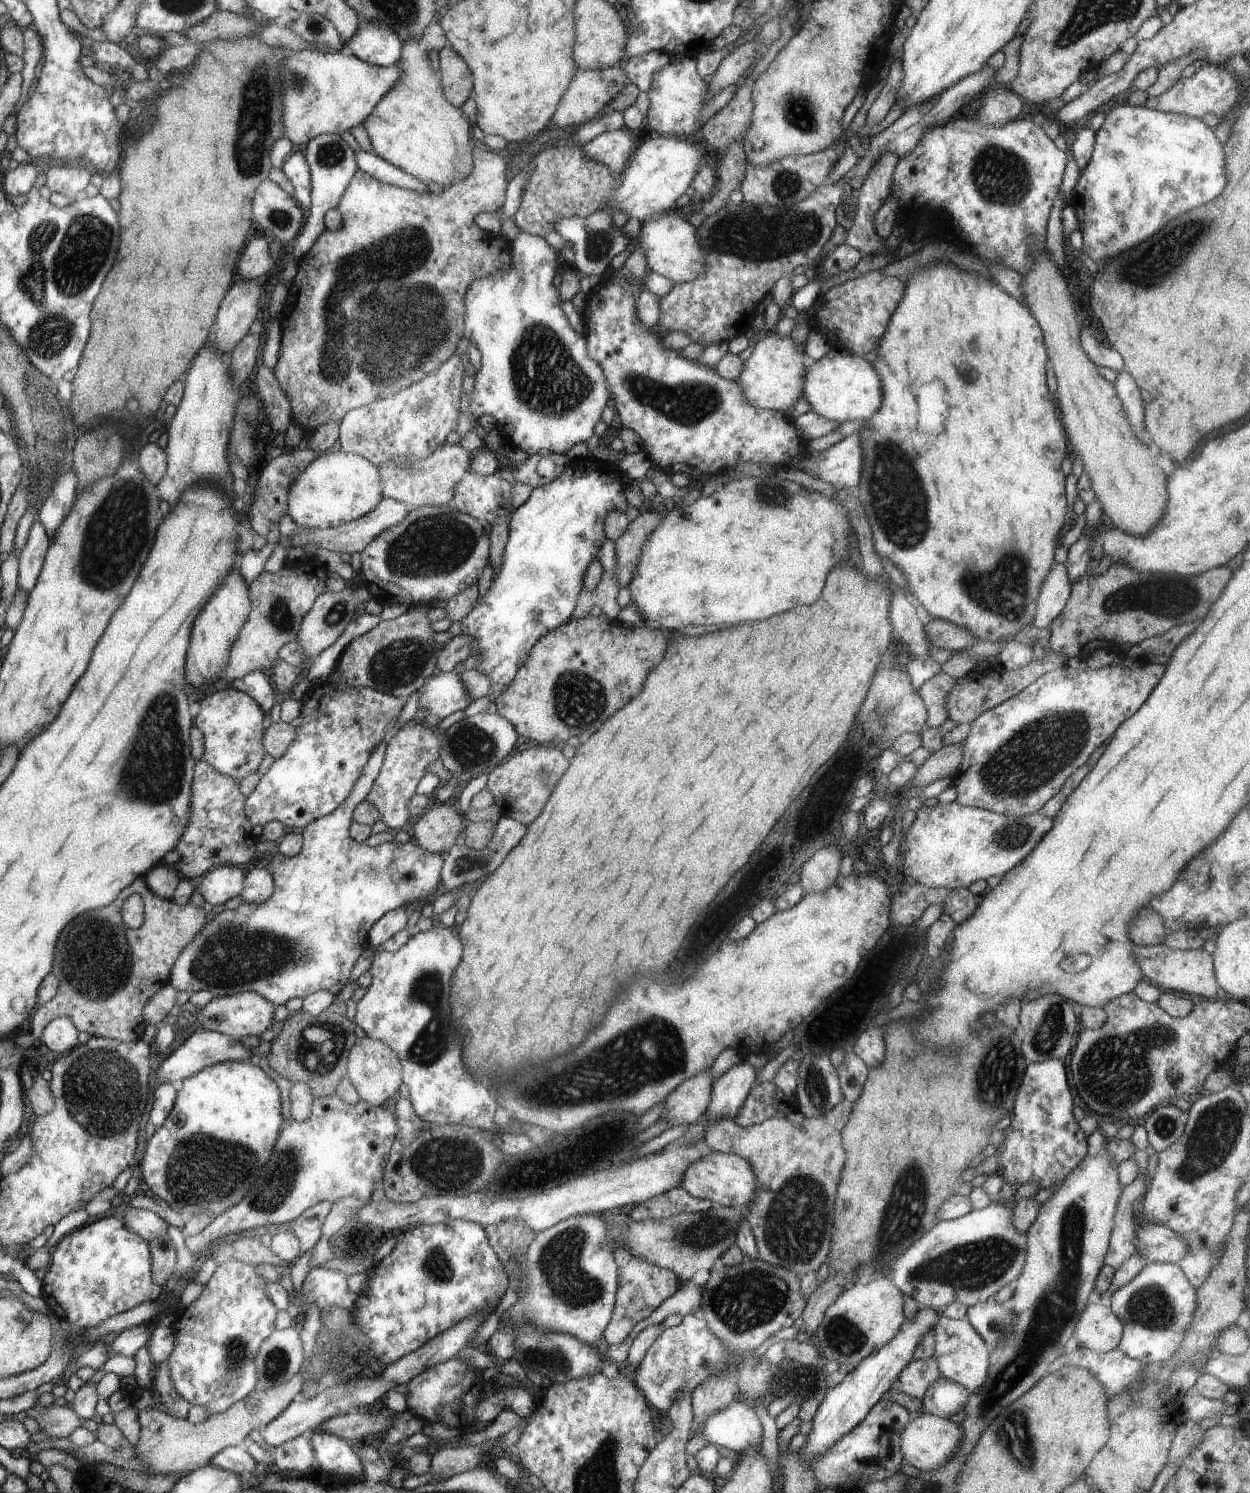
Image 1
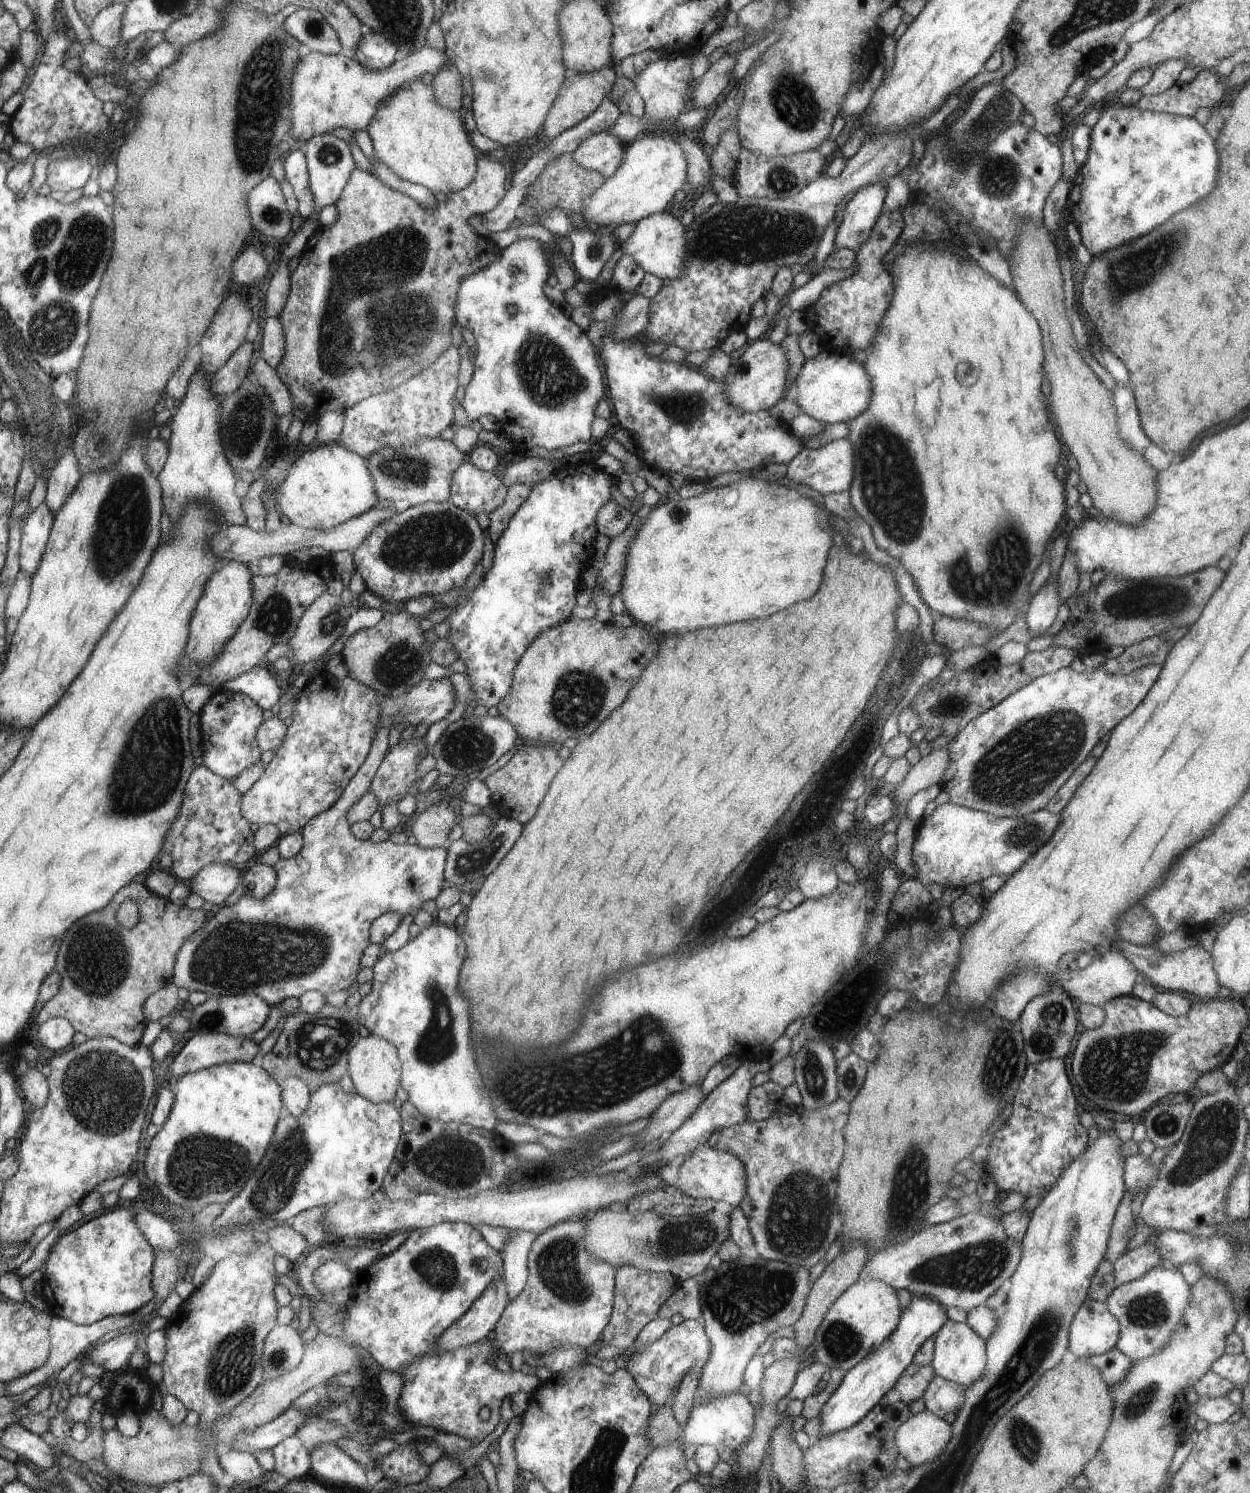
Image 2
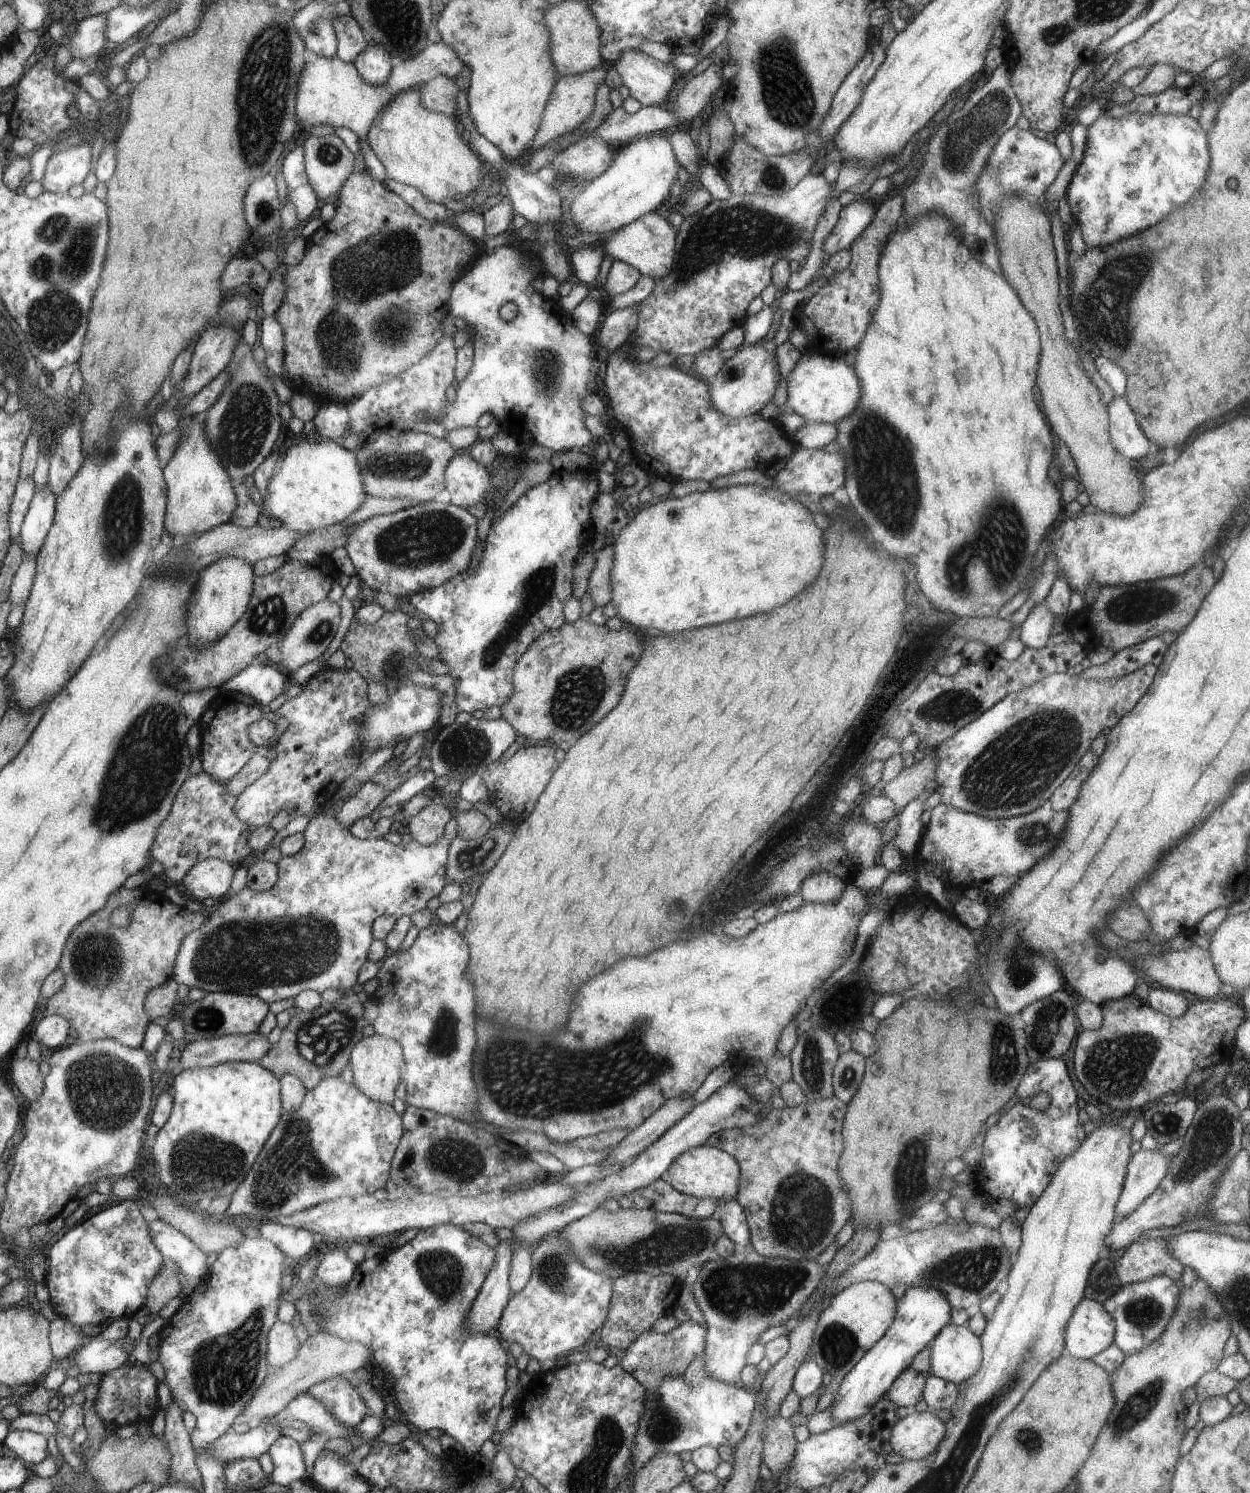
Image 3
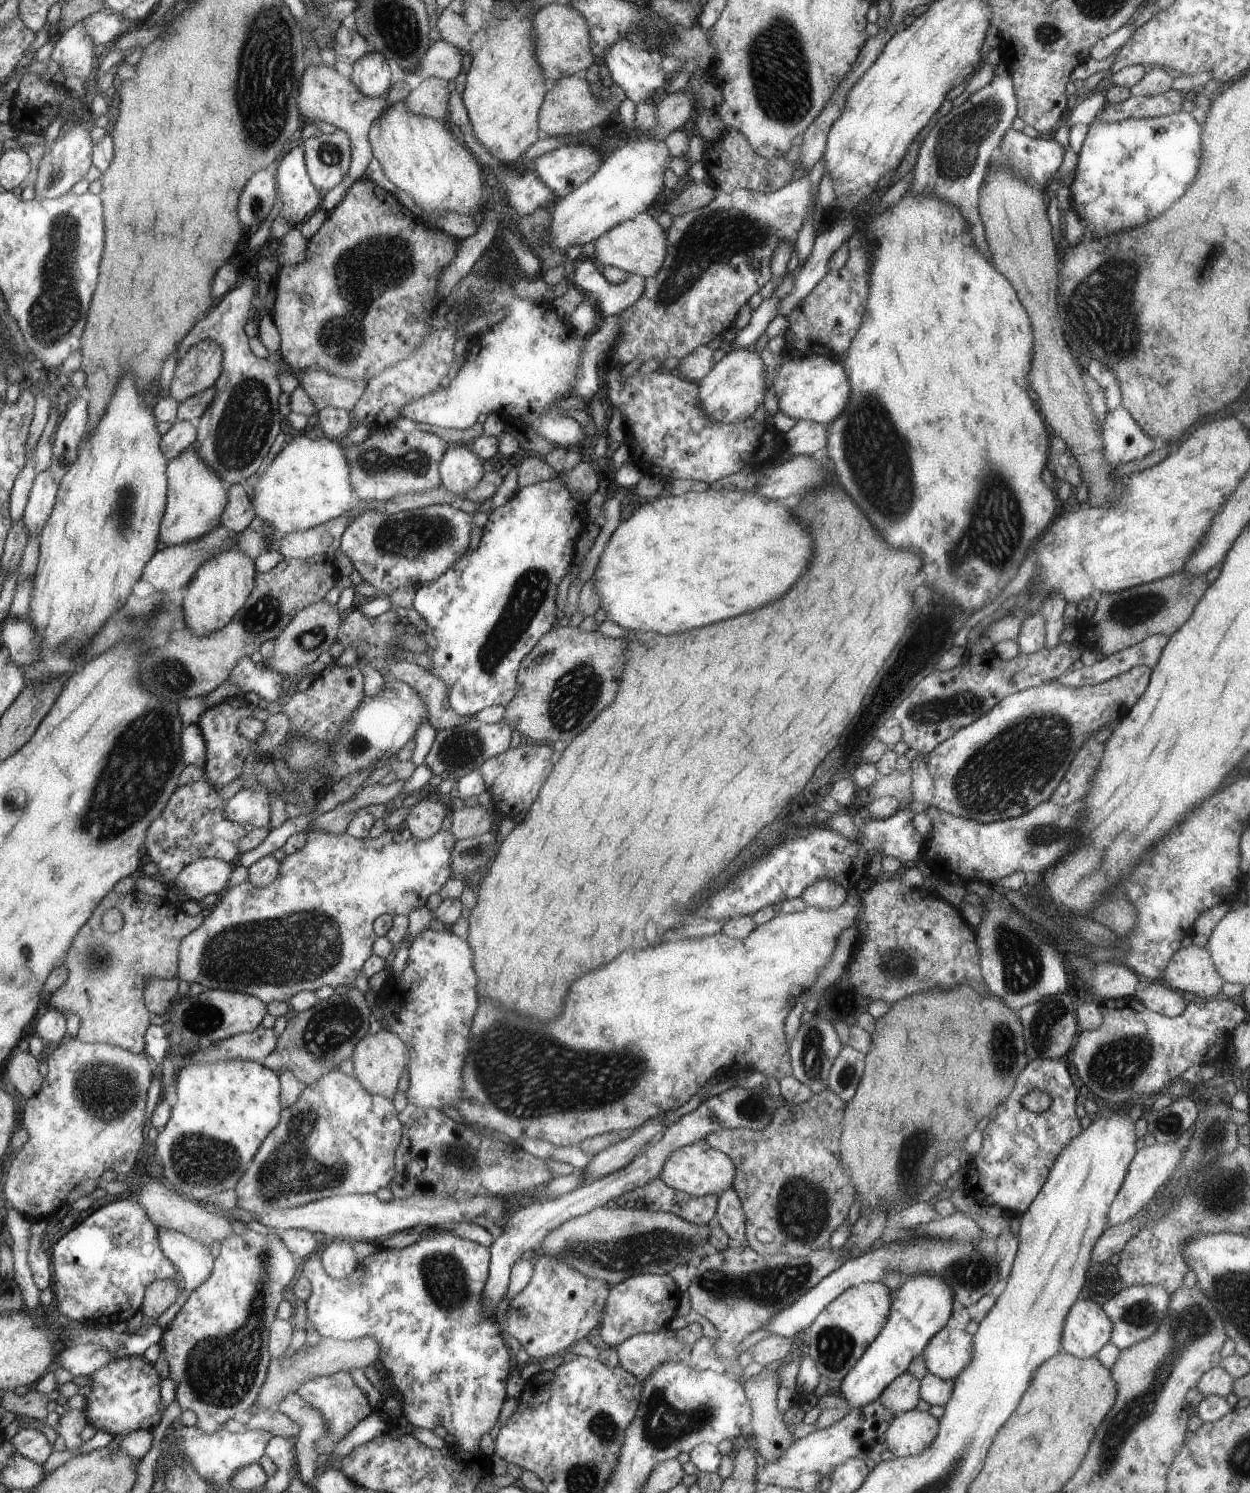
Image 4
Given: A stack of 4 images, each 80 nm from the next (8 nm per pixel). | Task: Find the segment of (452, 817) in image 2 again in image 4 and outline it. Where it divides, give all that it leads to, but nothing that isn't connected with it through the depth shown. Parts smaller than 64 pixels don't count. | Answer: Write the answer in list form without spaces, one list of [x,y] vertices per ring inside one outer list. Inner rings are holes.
[[[432,796],[415,804],[405,818],[406,828],[410,830],[412,836],[425,841],[440,832],[442,821],[449,811],[446,799]]]

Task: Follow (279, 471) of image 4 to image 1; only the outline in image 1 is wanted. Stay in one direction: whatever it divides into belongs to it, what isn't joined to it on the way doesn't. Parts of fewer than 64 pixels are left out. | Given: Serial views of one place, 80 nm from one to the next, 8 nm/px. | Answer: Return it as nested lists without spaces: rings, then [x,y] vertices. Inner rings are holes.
[[[334,448],[317,455],[288,489],[288,514],[302,528],[339,527],[372,512],[384,498],[378,466],[360,455]]]

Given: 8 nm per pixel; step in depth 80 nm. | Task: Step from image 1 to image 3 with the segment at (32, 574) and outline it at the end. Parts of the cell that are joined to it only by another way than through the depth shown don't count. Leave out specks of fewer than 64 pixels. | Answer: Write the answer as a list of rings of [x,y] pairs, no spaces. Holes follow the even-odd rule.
[[[47,484],[44,487],[33,494],[21,526],[19,540],[26,557],[37,555],[53,523],[57,496],[54,496]]]

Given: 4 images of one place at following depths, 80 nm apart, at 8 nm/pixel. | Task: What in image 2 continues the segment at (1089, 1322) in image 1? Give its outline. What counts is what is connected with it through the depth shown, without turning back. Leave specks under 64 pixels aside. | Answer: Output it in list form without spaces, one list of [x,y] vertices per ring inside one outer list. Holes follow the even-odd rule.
[[[1086,1300],[1076,1312],[1069,1330],[1069,1349],[1078,1359],[1103,1355],[1112,1350],[1120,1336],[1118,1319],[1108,1310],[1105,1301]]]

